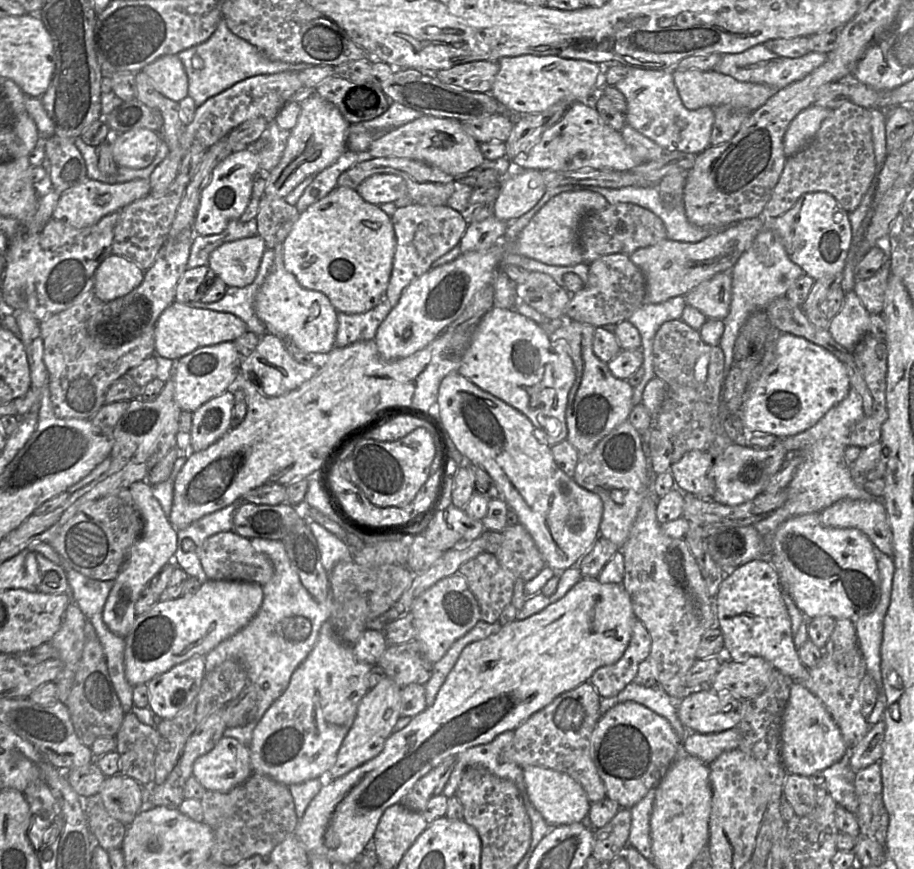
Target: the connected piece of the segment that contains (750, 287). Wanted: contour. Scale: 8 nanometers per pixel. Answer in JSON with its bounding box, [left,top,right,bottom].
[719,229,804,380]

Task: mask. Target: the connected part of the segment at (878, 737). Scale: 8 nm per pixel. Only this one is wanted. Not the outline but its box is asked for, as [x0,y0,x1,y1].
[850,722,885,773]

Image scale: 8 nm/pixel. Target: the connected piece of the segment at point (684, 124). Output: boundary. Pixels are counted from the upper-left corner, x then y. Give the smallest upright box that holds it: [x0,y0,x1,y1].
[615,67,714,155]

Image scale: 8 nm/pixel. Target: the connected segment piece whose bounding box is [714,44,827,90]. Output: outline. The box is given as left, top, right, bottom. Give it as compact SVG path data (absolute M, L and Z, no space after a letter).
M758 44L740 53L722 55L714 67L714 71L728 75L741 82L765 84L775 90L780 90L793 82L799 81L821 66L827 58L827 53L809 52L798 58L779 56L765 45Z

